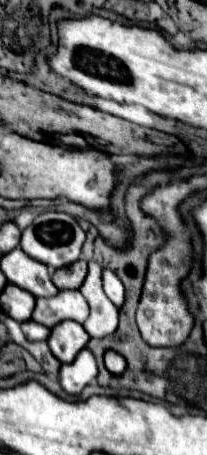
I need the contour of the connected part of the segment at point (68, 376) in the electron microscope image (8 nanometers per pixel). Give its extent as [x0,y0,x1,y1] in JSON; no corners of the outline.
[60,348,98,394]

